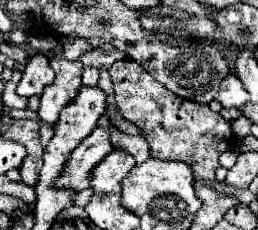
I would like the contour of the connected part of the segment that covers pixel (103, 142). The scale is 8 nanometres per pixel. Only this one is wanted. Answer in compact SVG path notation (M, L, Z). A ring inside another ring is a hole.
M95 128L71 154L71 162L67 162L67 174L55 182L55 186L71 186L75 192L89 188L89 172L113 150L109 132L103 128Z

